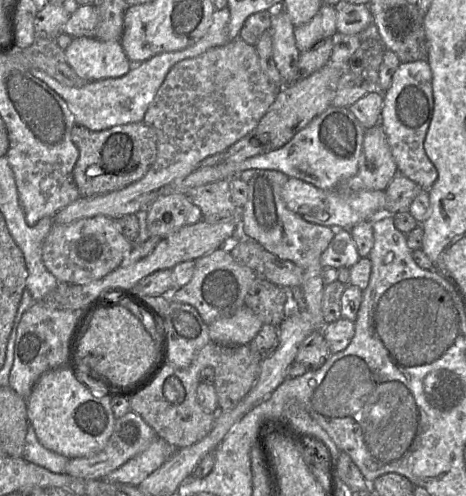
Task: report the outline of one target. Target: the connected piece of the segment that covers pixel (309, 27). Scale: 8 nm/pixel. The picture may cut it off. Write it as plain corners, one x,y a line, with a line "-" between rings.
323,4
307,23
295,27
294,37
300,52
307,51
318,42
336,34
337,9

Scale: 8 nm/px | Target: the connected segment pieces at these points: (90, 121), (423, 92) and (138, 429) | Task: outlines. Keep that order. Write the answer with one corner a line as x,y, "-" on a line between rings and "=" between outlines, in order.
228,7
216,9
207,33
196,43
181,50
159,53
142,63
133,63
130,71
121,77
89,81
82,87
70,87
61,84
39,68
30,68
29,72
46,83
67,102
75,117
76,124
83,125
93,131
100,131
116,125
142,122
172,66
182,60
196,57
209,48
224,46
231,41
227,32
229,19
=
426,60
400,63
390,87
383,92
381,125
398,168
398,173
428,190
438,171
425,153
424,140
433,114
432,72
=
130,410
115,420
112,435
103,449
87,457
69,459
64,474
86,480
105,479
111,472
144,451
157,439
155,431
138,414

